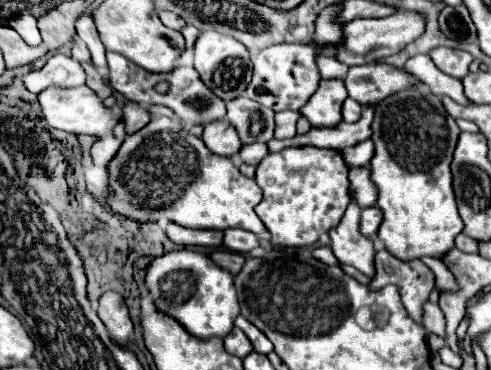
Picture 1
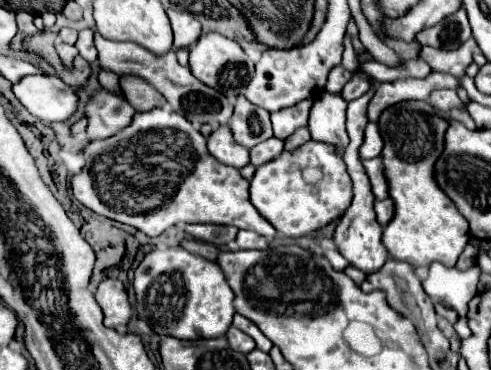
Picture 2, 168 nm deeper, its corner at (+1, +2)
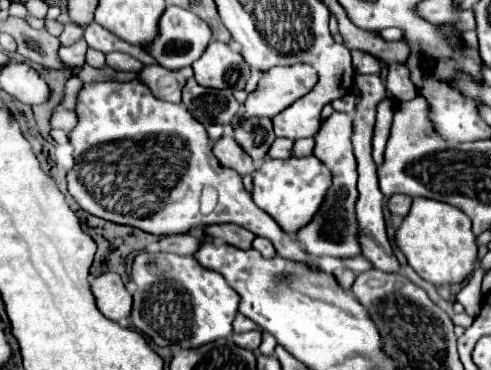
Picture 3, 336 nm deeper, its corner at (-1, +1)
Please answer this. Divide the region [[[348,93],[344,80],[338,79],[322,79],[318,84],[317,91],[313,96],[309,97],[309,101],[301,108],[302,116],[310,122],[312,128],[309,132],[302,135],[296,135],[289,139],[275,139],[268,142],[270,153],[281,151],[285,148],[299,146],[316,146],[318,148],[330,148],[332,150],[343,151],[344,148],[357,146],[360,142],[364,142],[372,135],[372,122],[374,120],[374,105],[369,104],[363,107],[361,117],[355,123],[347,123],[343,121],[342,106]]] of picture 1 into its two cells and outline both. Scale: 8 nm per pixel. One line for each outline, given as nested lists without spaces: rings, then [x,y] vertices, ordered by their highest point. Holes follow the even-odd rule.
[[[322,79],[300,112],[314,128],[334,128],[343,121],[342,106],[347,98],[344,80]]]
[[[374,105],[363,107],[361,117],[355,123],[341,121],[334,128],[314,128],[302,135],[289,139],[275,139],[268,142],[270,153],[281,151],[285,148],[299,146],[316,146],[343,151],[344,148],[357,146],[372,135],[372,122],[374,120]]]

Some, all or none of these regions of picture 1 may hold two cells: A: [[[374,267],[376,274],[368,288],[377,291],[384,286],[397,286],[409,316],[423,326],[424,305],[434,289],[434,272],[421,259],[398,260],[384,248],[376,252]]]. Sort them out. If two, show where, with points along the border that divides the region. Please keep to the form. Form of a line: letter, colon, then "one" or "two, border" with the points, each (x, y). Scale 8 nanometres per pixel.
A: one

